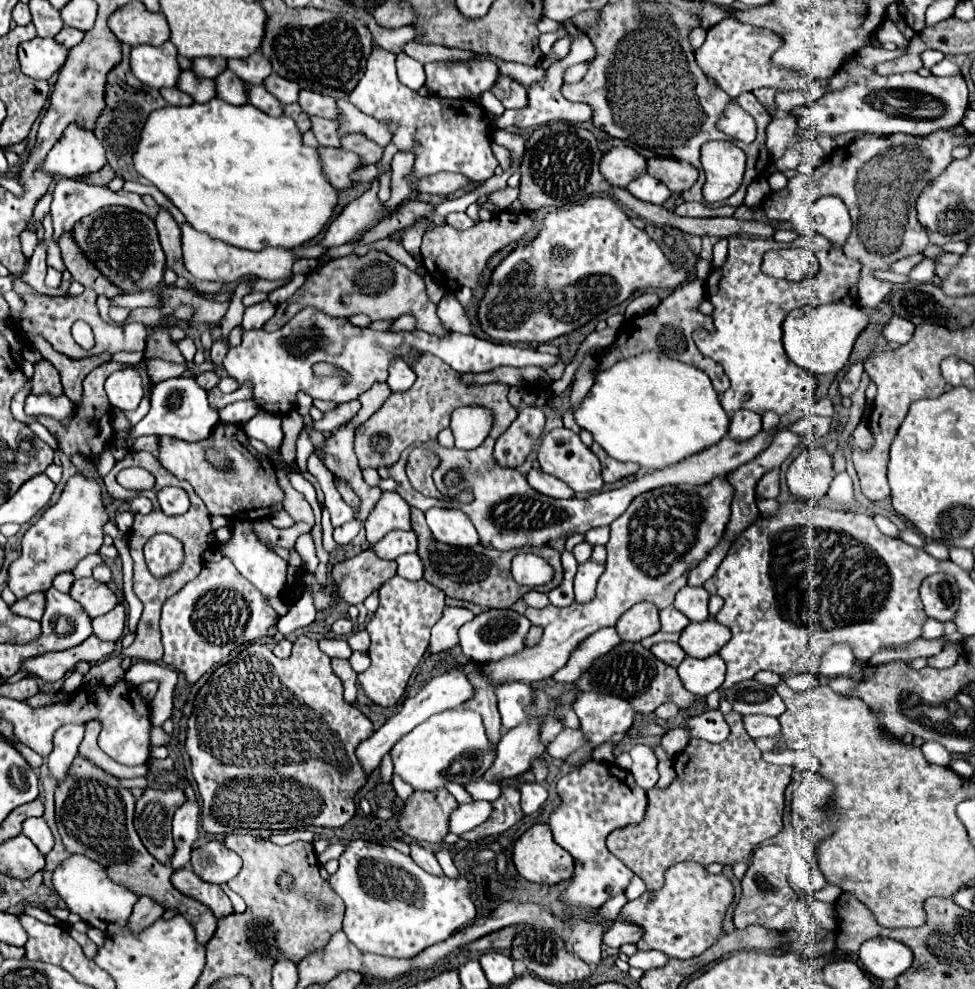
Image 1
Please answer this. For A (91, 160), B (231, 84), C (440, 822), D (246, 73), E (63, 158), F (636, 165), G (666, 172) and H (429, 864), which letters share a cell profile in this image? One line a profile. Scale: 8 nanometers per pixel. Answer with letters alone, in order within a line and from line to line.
A E
B
C
D
F
G
H

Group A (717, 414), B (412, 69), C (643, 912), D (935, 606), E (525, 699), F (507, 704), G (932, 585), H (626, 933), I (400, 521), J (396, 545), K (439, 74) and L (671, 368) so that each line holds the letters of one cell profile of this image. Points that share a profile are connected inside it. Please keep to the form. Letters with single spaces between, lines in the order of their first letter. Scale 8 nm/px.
A L
B
C
D G
E F
H
I
J
K

